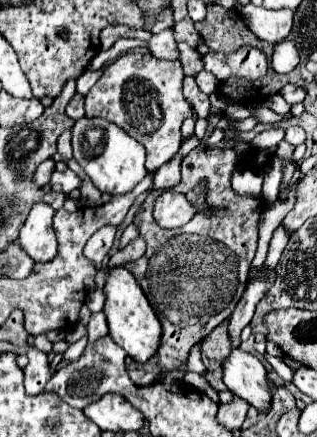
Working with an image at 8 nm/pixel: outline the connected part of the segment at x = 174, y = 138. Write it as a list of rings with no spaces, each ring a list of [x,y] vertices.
[[[123,53],[103,69],[101,79],[85,95],[85,115],[103,117],[125,129],[147,149],[147,171],[159,169],[181,147],[181,123],[193,115],[193,107],[181,93],[183,69],[179,61],[157,59],[151,53]]]

